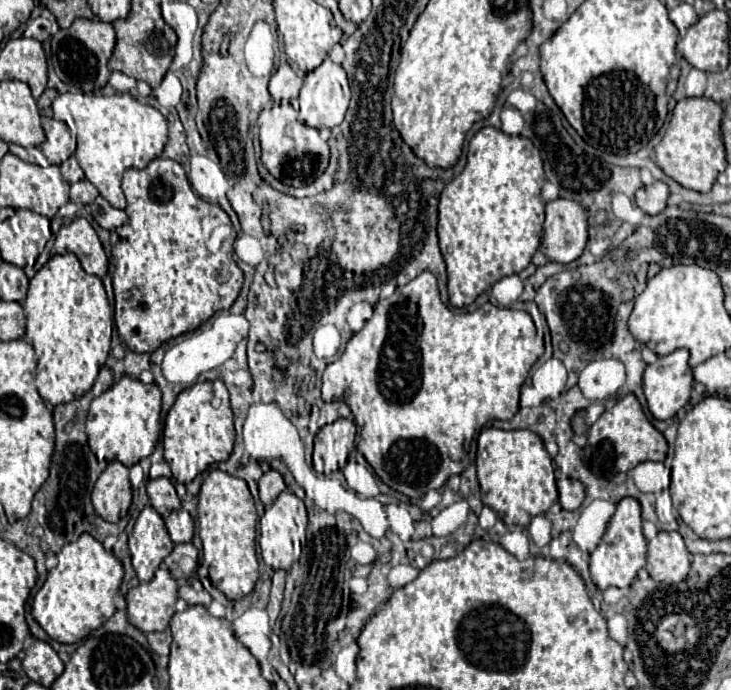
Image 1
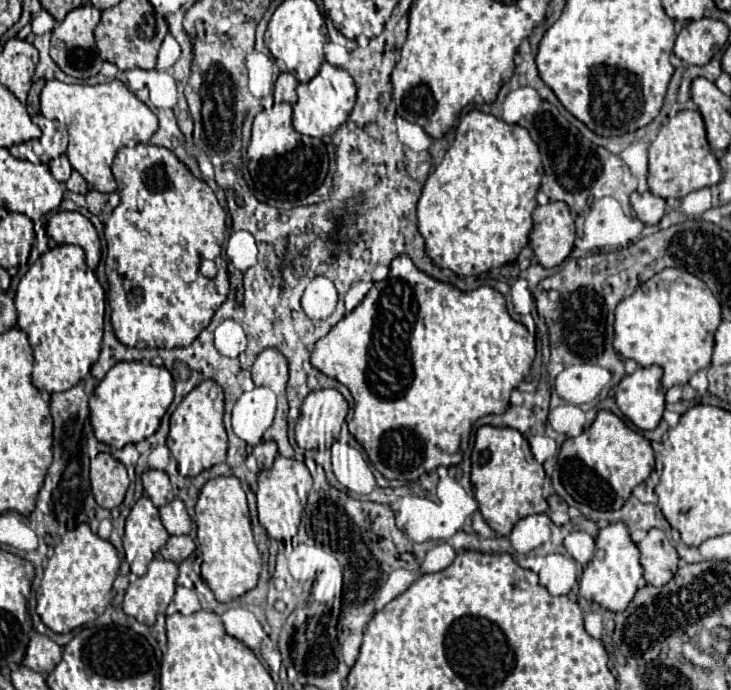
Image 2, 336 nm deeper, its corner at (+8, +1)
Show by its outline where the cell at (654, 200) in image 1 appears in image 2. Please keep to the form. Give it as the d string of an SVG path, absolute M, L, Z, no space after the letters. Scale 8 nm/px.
M649 190L643 194L633 192L631 194L631 208L643 224L657 224L665 214L665 200L651 194Z

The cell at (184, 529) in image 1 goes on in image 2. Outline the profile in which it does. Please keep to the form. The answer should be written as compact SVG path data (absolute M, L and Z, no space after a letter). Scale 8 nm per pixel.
M175 498L171 500L167 506L163 506L159 510L161 514L161 520L163 520L163 526L165 530L171 534L171 536L179 536L179 534L189 534L191 530L191 520L189 520L189 514L187 514L187 508L185 504Z

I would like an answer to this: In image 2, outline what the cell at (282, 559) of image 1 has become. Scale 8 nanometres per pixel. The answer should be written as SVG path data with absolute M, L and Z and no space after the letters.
M279 456L273 464L271 470L263 470L259 472L259 488L257 488L257 510L259 510L259 522L261 526L267 530L269 538L273 540L287 540L293 536L293 528L297 534L299 522L301 522L301 514L305 510L307 504L307 494L313 486L313 478L307 470L307 466L303 462L297 460L289 460Z

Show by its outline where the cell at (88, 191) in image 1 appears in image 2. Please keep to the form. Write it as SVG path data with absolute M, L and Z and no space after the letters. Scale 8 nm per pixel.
M73 170L71 178L65 182L65 188L67 188L69 192L77 192L77 194L83 194L83 196L89 192L89 186L87 186L85 178L83 178L77 170Z

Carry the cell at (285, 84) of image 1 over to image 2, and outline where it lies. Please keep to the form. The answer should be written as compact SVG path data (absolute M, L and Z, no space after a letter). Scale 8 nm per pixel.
M281 72L275 82L275 102L295 104L297 102L295 86L297 86L297 80L289 72Z

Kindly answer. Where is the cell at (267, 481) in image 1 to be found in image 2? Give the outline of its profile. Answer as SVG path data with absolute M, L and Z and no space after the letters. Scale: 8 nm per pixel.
M261 442L253 448L253 456L257 458L259 470L269 470L269 466L273 466L275 458L279 456L277 444L275 442Z

